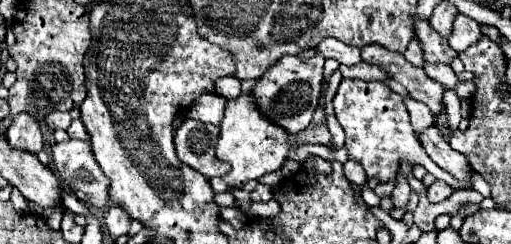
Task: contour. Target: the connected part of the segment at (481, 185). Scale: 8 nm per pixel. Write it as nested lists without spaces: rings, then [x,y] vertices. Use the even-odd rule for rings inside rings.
[[[478,173],[473,174],[471,182],[473,189],[478,191],[484,198],[490,197],[490,185]]]

